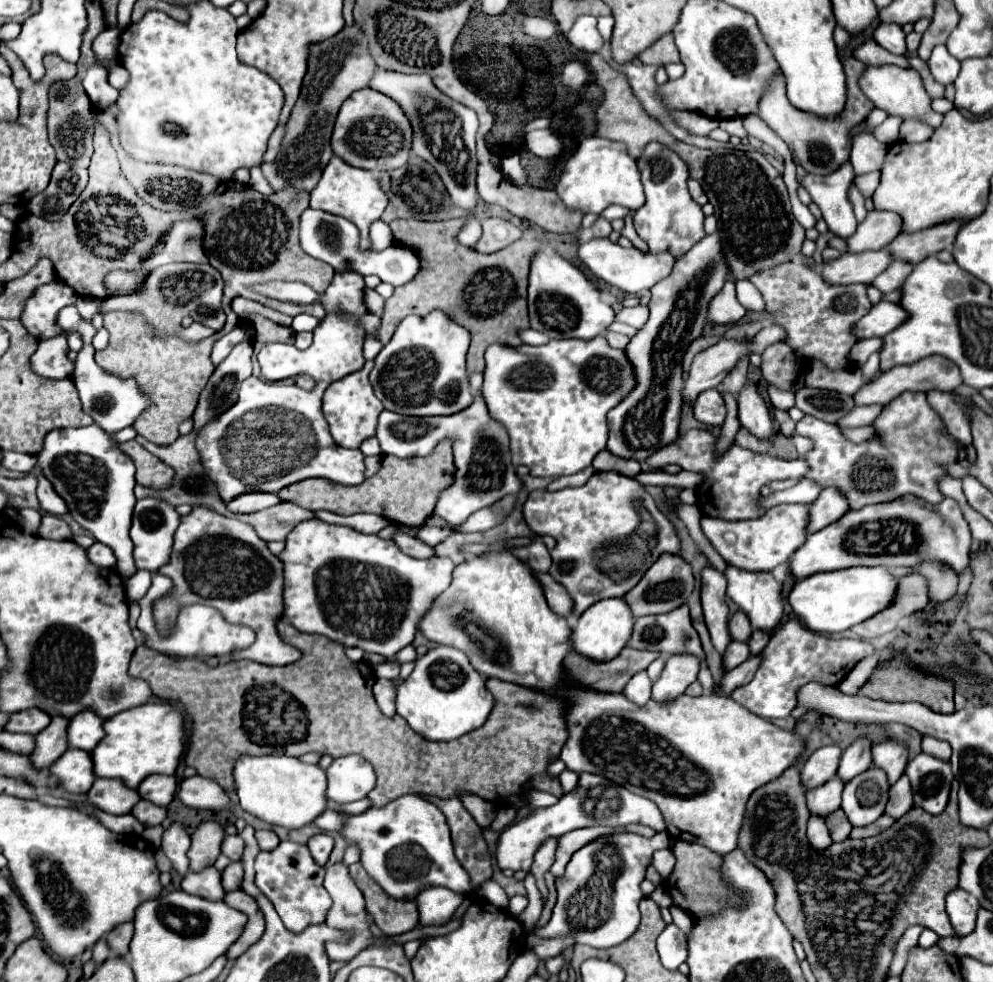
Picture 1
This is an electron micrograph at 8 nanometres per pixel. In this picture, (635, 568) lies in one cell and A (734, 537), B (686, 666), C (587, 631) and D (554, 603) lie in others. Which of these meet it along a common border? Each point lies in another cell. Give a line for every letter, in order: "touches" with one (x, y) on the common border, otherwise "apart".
A: apart
B: apart
C: touches (595, 603)
D: touches (565, 590)

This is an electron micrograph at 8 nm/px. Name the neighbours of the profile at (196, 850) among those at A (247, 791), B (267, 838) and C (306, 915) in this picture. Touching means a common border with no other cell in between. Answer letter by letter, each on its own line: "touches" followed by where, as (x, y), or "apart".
A: apart
B: apart
C: apart

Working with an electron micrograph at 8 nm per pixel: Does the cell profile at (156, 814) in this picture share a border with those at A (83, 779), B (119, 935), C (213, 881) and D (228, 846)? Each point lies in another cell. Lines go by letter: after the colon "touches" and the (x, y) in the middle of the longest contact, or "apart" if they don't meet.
A: apart
B: apart
C: apart
D: apart

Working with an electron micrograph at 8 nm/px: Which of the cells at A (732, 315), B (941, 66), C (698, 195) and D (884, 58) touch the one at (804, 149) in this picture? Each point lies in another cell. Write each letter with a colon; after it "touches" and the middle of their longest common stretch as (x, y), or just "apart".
A: apart
B: apart
C: apart
D: touches (859, 60)

